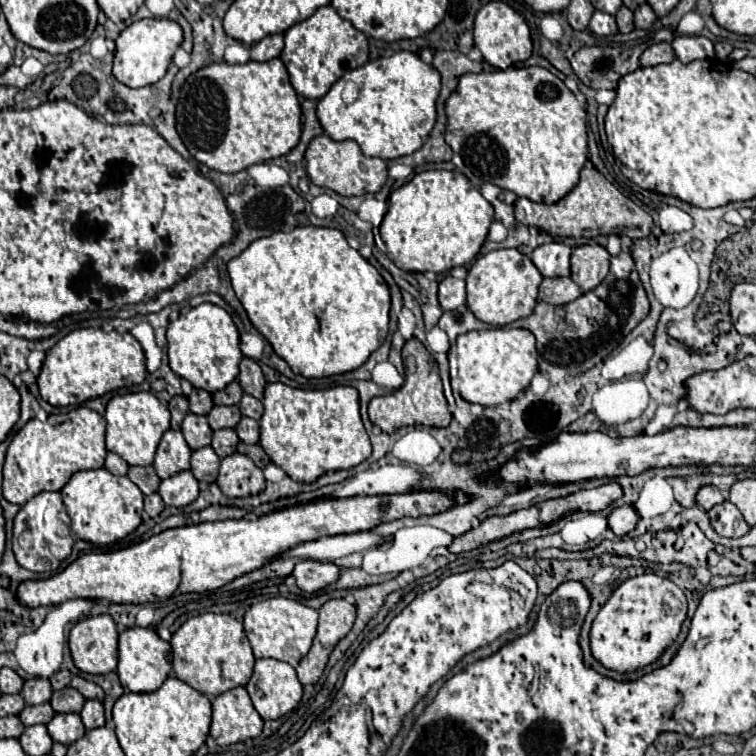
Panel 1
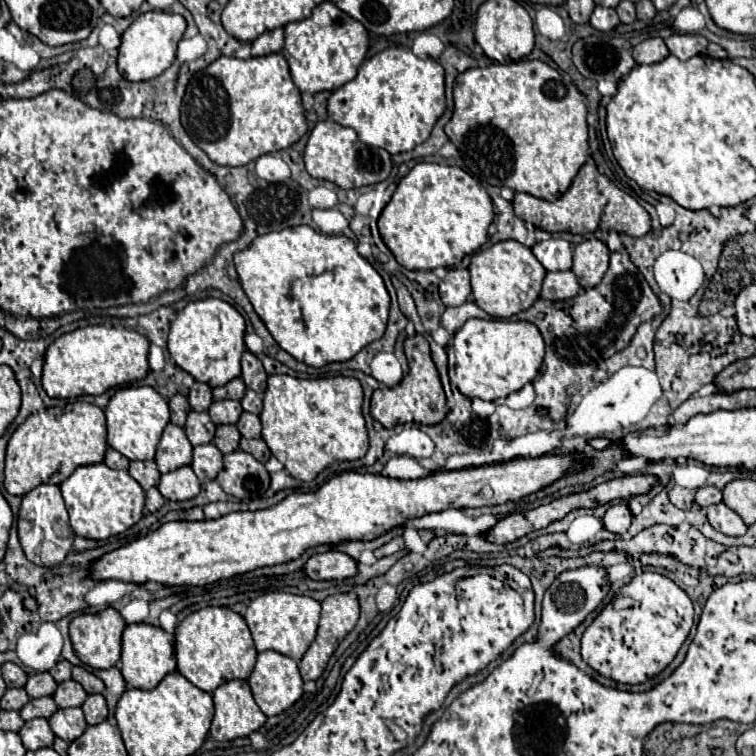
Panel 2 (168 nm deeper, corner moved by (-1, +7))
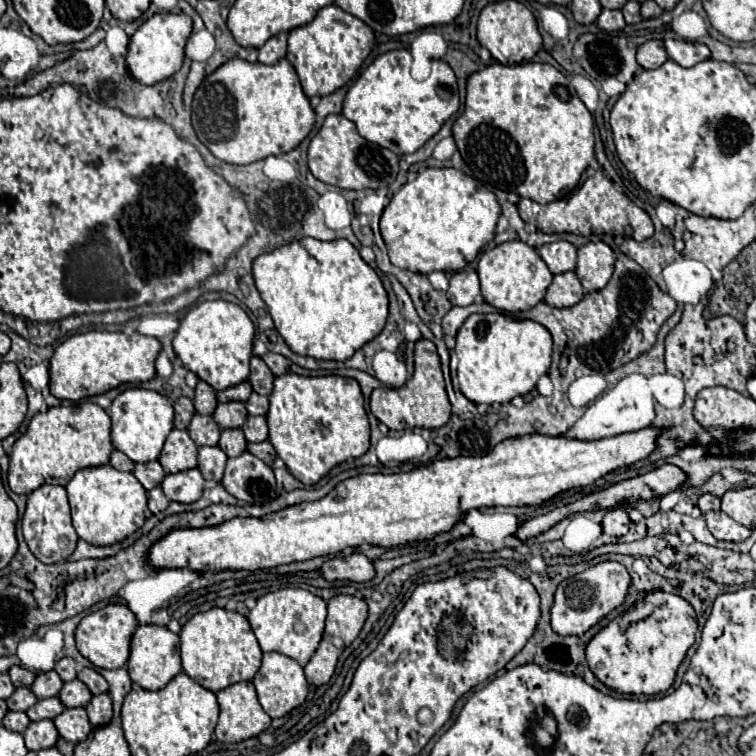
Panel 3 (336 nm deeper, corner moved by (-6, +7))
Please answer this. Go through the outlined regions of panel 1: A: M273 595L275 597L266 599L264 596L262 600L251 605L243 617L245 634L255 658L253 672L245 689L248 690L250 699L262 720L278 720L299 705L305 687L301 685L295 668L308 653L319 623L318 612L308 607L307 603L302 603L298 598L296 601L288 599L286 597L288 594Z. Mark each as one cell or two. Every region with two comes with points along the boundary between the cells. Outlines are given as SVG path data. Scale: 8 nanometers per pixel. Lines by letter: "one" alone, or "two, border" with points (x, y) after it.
A: two, border (255, 659), (260, 657), (277, 658), (295, 667)

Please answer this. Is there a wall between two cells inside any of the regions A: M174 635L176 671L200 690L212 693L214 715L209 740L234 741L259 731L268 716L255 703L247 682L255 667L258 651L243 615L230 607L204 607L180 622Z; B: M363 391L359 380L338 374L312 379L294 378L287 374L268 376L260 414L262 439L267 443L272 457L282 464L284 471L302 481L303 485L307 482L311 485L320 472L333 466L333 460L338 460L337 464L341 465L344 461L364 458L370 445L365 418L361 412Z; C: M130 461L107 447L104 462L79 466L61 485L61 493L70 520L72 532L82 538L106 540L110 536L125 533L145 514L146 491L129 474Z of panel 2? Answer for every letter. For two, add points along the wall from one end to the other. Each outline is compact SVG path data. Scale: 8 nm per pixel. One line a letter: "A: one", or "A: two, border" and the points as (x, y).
A: two, border (246, 679), (233, 678), (225, 681), (212, 693)
B: one
C: two, border (103, 462), (113, 469), (127, 470)

